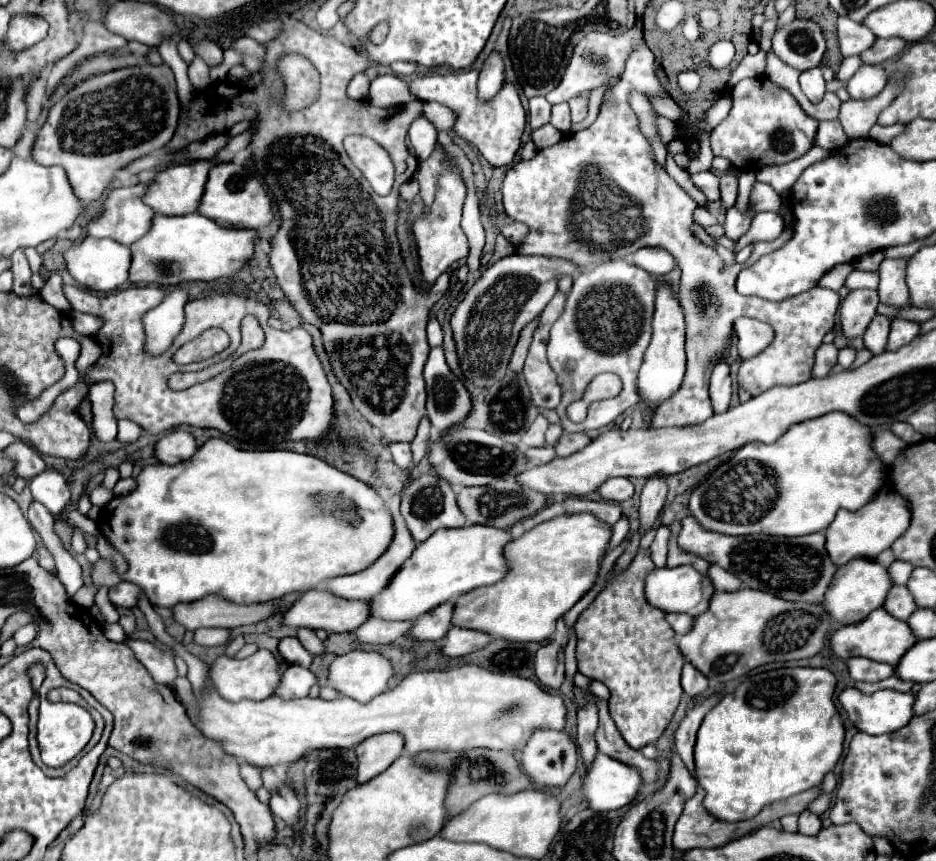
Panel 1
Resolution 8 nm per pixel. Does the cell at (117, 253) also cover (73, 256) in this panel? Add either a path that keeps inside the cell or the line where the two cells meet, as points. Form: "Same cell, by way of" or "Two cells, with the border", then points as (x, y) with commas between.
Same cell, by way of (95, 255)

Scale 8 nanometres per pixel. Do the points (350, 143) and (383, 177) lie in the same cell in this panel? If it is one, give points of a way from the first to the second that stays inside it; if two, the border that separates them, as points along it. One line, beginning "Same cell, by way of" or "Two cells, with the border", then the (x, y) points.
Same cell, by way of (357, 141), (390, 174)

